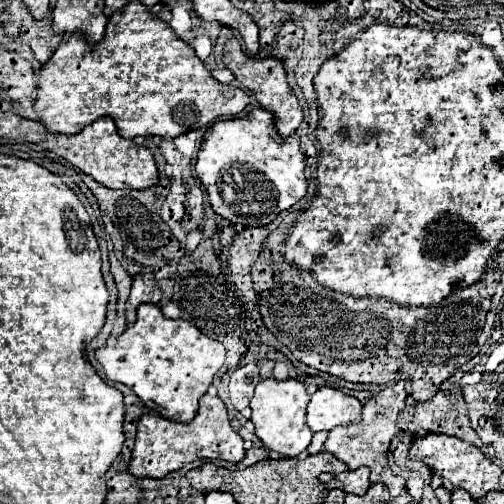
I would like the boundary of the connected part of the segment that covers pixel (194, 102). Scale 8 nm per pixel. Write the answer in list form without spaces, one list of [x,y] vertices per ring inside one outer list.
[[[130,2],[120,12],[112,14],[106,26],[106,36],[98,44],[88,44],[84,34],[72,34],[54,50],[52,58],[40,70],[38,100],[34,110],[44,126],[48,126],[54,134],[76,134],[94,120],[108,116],[116,122],[118,134],[124,138],[176,138],[188,130],[206,126],[220,116],[236,116],[248,106],[248,102],[250,98],[242,88],[220,84],[206,70],[196,52],[182,38],[178,38],[166,22],[152,14],[142,2]]]

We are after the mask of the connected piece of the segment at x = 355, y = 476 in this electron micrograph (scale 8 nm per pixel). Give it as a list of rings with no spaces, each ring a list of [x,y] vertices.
[[[364,466],[358,468],[358,470],[354,470],[354,472],[348,470],[348,472],[342,472],[342,474],[336,474],[336,476],[326,474],[326,476],[324,476],[324,484],[326,484],[330,490],[338,488],[338,490],[342,490],[342,492],[346,492],[346,494],[364,496],[364,494],[368,492],[368,488],[370,488],[368,474],[370,474],[370,470],[364,468]]]

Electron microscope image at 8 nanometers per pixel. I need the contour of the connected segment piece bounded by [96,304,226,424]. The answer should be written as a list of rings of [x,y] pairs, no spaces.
[[[154,304],[138,306],[138,320],[134,322],[134,326],[126,328],[124,334],[120,334],[114,344],[108,344],[96,350],[96,360],[102,364],[110,380],[130,386],[150,410],[158,412],[168,420],[176,420],[182,424],[188,424],[196,416],[198,400],[206,394],[214,374],[222,368],[224,356],[226,356],[226,350],[220,342],[210,340],[186,320],[164,318],[160,312],[160,306],[154,306]]]

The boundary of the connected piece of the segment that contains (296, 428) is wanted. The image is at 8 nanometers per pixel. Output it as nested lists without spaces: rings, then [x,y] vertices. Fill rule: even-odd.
[[[268,378],[256,384],[254,396],[250,400],[250,408],[252,408],[250,420],[256,428],[256,436],[264,442],[268,450],[274,450],[286,458],[292,458],[308,448],[312,440],[312,430],[306,424],[308,402],[310,402],[310,396],[306,394],[306,386],[298,380],[278,382],[274,378]]]

